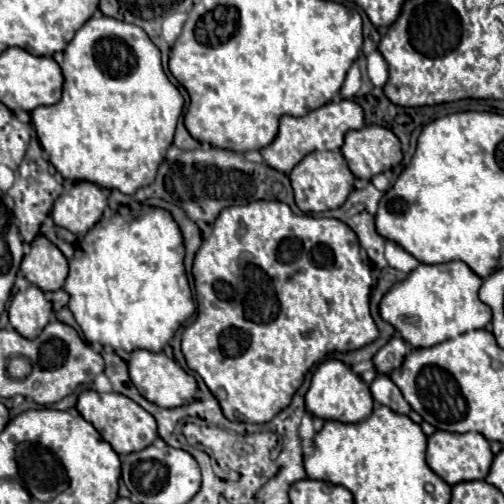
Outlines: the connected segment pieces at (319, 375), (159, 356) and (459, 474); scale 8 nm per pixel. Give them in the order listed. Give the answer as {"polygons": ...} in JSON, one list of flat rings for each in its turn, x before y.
{"polygons":[[[330,359,318,365,318,369,312,375,312,383,304,397,304,403,306,403,308,415,320,417,324,421,336,419,340,423,364,421,372,413,372,407,374,407,374,399,370,395,368,385,356,373,352,373,348,365,344,365,338,359]],[[138,349,132,351,130,361,128,361,128,369,130,369,130,379,136,385,136,389,150,401,156,403,160,407,182,407,194,401,194,393,196,393,196,379,192,375,188,375,180,365,176,365,170,357,166,357,164,353,152,353,146,349]],[[436,431,432,437,428,437,426,463,448,485,456,485,456,483,462,483,462,481,484,479,488,475,488,469,490,469,490,463,492,463,492,451,490,451,490,443,480,433,460,435,460,433]]]}

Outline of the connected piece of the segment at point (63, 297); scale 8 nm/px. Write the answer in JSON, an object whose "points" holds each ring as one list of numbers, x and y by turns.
{"points":[[58,289,58,291,54,291,54,293,48,293,48,299,52,301,54,313,56,313,56,311,60,311,60,309,68,303,68,293,66,293,64,289]]}

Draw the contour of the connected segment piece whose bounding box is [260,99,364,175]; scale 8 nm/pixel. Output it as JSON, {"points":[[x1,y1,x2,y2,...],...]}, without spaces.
{"points":[[342,99,338,103,328,103,320,109,310,111,304,117,290,117,284,115,280,119,280,133,278,137,264,147,260,153,264,157,264,161,272,167,278,169,282,173,290,173,308,153,312,151,326,151,326,149,340,149,344,143,344,135,350,129,362,129,364,127,364,111,358,103,350,101,350,99]]}

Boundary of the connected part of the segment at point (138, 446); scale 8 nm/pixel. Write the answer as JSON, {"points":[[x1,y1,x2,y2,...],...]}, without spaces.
{"points":[[88,389,88,391,82,391,78,395,76,409,80,411,80,415,84,419,88,419,96,427,102,441,110,443,110,447,118,455,128,455,128,453,134,453,134,451,142,451,144,447,148,447,158,437,156,419,146,409,142,409,138,403,128,399,126,395,120,395,120,393,96,393,96,391]]}

